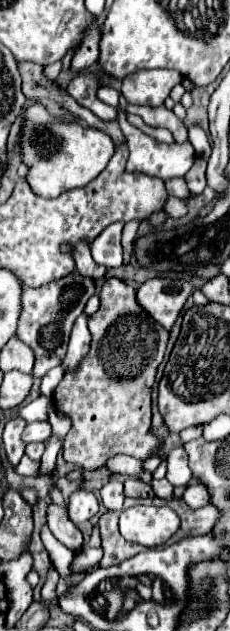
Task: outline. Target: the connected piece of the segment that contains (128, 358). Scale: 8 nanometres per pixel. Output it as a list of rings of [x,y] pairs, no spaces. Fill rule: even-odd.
[[[108,278],[100,290],[100,308],[88,318],[88,328],[92,334],[92,344],[88,356],[82,360],[78,372],[64,374],[62,382],[54,390],[54,402],[70,412],[72,430],[66,435],[63,444],[63,457],[67,462],[84,470],[98,469],[116,454],[128,454],[134,458],[148,458],[158,446],[158,440],[150,434],[150,392],[154,384],[156,370],[166,352],[166,334],[160,336],[160,328],[150,322],[150,316],[138,306],[136,290],[122,282],[120,278]],[[150,340],[158,340],[150,346]]]

